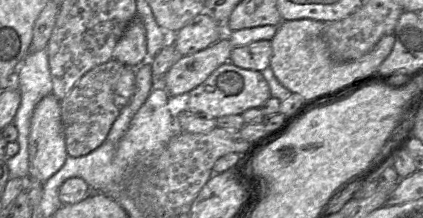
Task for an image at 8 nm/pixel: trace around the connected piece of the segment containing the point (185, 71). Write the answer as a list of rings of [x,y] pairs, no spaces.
[[[223,36],[201,51],[182,56],[163,77],[163,87],[170,96],[190,92],[230,60],[232,49],[229,38]]]

